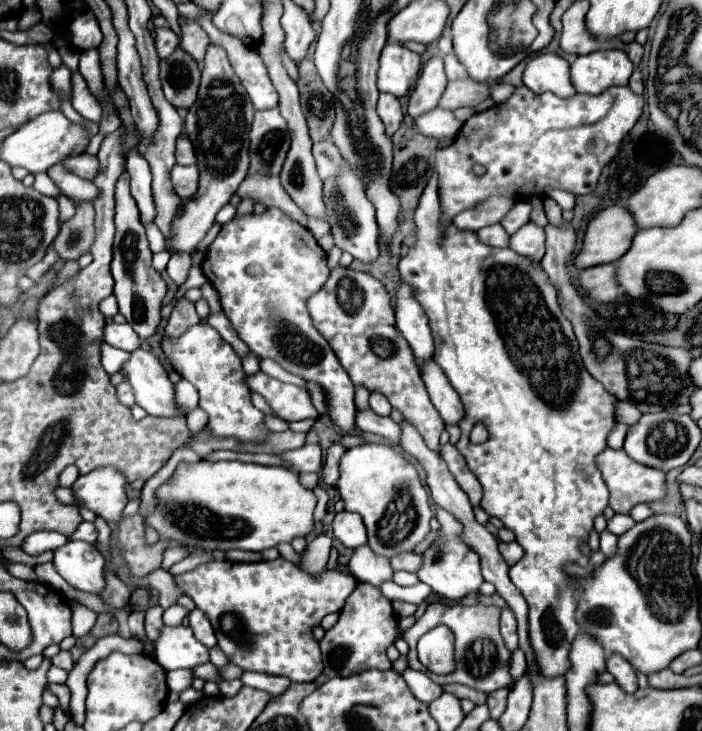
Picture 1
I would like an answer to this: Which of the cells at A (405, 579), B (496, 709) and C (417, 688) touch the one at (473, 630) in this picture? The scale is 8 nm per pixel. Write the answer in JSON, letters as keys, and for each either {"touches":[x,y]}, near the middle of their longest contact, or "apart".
{"A":"apart","B":{"touches":[498,689]},"C":{"touches":[434,679]}}

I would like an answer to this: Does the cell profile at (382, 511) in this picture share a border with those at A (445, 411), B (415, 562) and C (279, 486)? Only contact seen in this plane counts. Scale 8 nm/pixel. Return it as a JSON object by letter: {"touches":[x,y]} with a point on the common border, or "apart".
{"A":"apart","B":{"touches":[400,553]},"C":"apart"}

